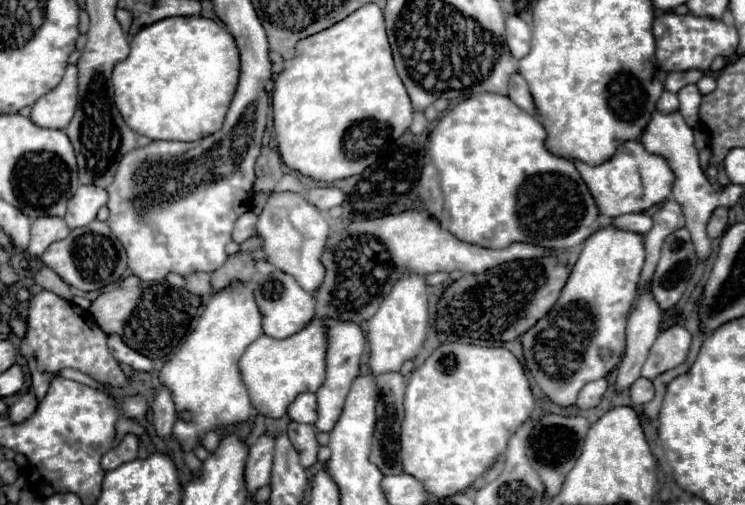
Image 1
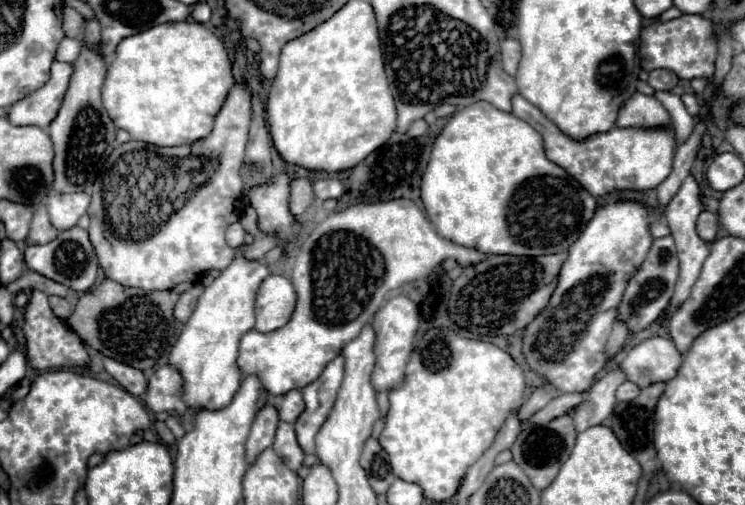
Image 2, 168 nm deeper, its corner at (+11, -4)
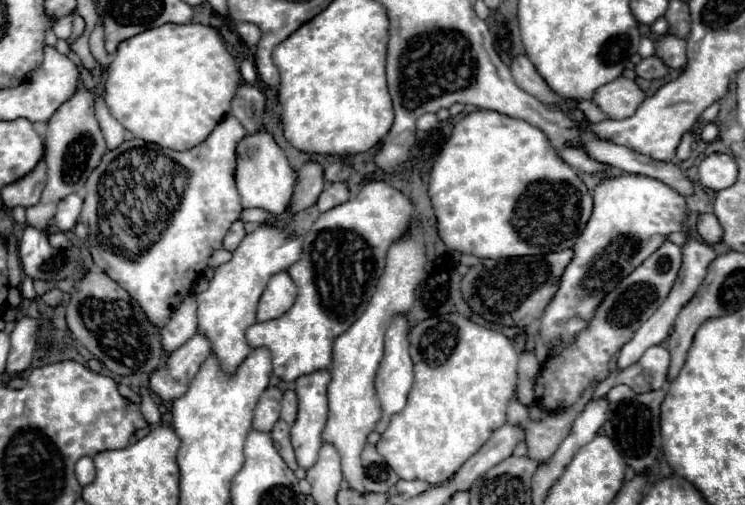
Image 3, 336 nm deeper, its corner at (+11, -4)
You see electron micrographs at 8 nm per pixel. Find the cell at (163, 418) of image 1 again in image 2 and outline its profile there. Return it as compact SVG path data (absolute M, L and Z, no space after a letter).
M165 364L155 370L149 378L145 404L153 414L187 410L187 404L183 402L183 378L175 366Z

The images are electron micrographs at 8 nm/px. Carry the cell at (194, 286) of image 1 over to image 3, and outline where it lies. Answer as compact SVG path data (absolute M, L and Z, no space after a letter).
M189 294L175 310L167 326L161 330L163 346L167 352L173 352L181 344L185 344L197 332L197 304L195 294Z

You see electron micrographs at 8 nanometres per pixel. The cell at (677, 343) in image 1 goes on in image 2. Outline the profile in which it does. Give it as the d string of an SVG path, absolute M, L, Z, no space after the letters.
M653 336L631 348L621 360L621 372L629 382L645 388L653 382L669 382L677 376L683 358L671 340Z

